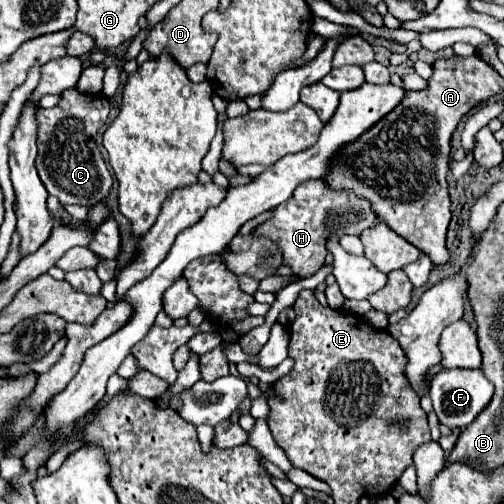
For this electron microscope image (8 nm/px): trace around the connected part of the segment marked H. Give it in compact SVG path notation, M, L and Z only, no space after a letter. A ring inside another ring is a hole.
M323 179L303 181L293 197L273 209L273 217L259 225L257 231L263 237L273 239L285 257L285 265L293 269L297 277L311 277L325 261L327 239L335 235L361 235L361 231L373 227L377 215L367 199L353 195L351 191L333 191Z

